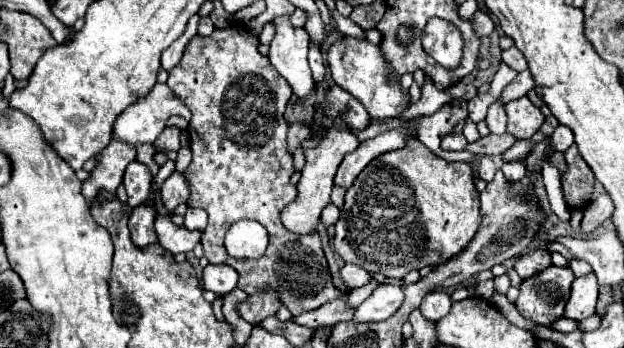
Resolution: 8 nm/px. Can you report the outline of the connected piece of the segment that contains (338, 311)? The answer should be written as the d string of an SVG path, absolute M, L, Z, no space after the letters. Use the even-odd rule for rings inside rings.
M337 298L317 310L309 310L299 316L293 316L293 322L307 326L311 330L319 326L335 326L337 322L347 322L347 320L353 320L353 308L347 306L347 298Z

